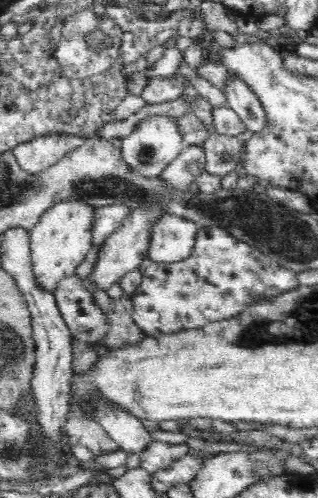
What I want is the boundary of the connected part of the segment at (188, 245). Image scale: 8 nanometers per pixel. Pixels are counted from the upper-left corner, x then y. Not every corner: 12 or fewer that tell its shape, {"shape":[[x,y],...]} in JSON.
{"shape":[[170,213],[154,223],[154,263],[186,260],[199,226]]}

